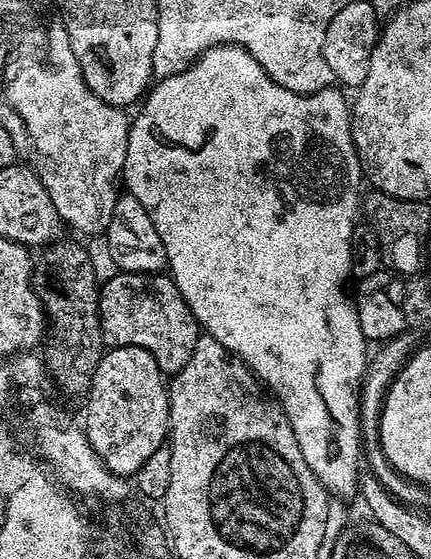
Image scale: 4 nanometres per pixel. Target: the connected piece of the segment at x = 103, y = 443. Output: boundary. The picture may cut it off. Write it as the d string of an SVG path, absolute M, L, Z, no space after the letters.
M139 347L109 348L96 365L86 401L86 436L114 475L133 477L140 465L167 442L170 430L168 379L160 365L156 365L152 353Z

